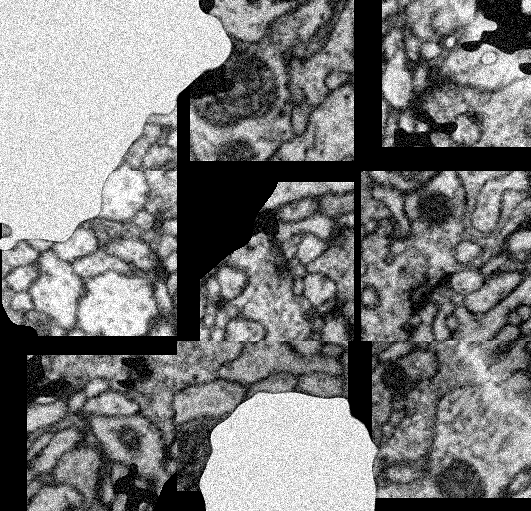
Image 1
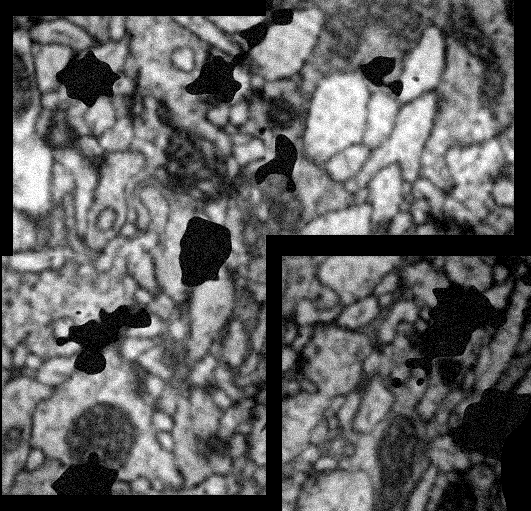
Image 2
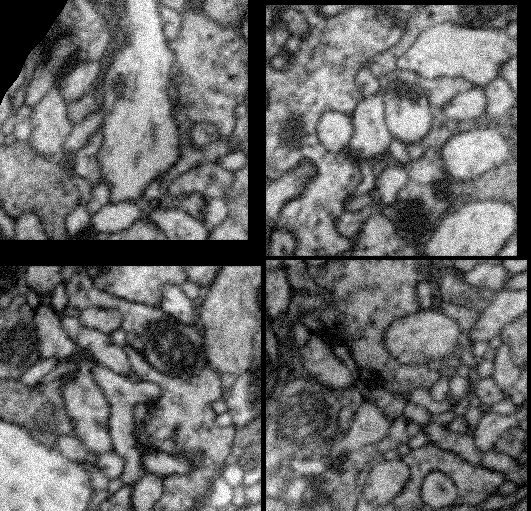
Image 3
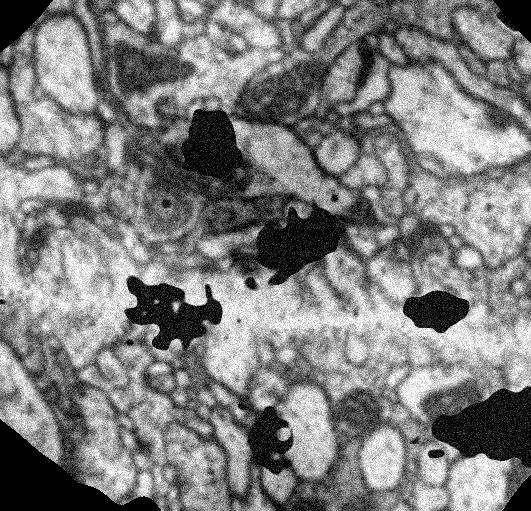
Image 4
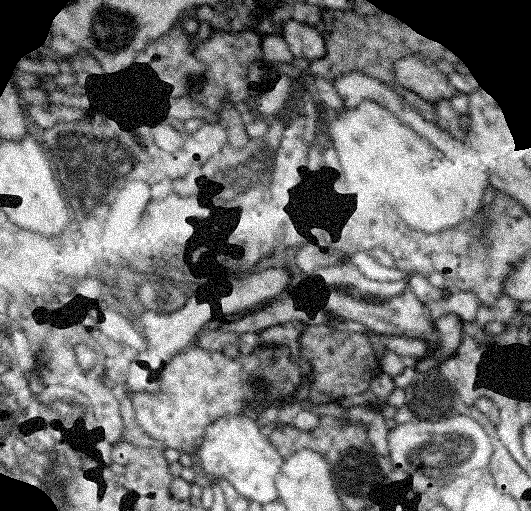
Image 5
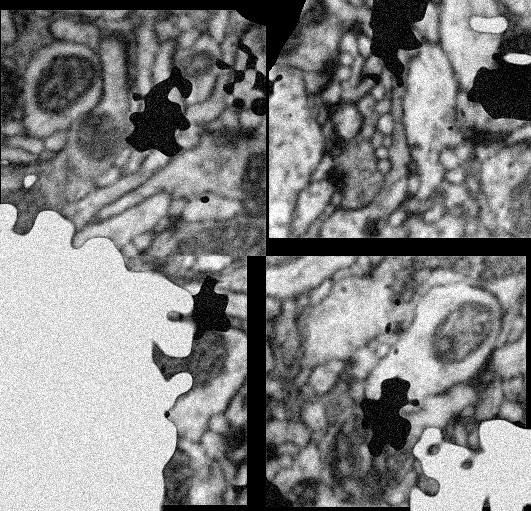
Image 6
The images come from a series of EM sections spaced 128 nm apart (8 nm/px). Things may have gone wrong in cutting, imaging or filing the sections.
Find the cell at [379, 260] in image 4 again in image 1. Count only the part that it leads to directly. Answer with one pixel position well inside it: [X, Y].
[340, 126]

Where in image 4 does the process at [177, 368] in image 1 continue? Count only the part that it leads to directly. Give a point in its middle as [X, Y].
[205, 498]

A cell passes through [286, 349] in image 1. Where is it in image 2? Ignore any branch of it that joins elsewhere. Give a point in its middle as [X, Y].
[414, 122]

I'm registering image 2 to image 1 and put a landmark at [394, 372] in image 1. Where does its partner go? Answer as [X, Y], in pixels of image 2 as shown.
[452, 373]

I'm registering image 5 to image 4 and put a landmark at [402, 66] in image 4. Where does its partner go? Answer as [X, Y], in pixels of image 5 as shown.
[358, 129]

